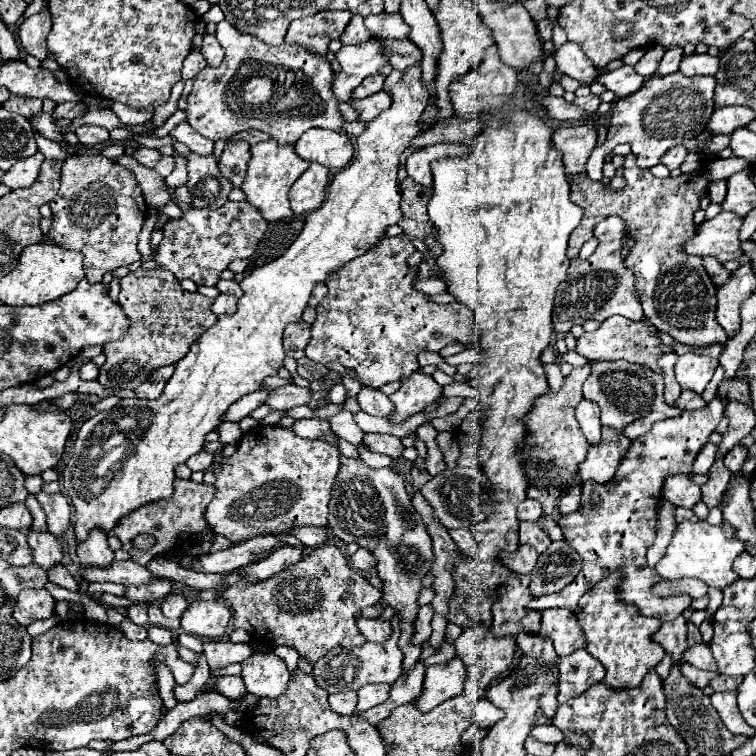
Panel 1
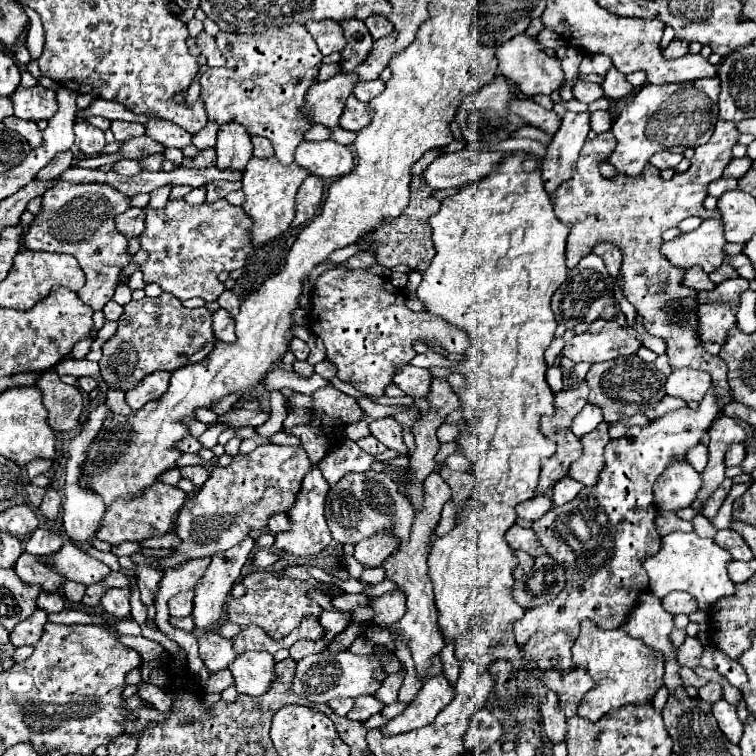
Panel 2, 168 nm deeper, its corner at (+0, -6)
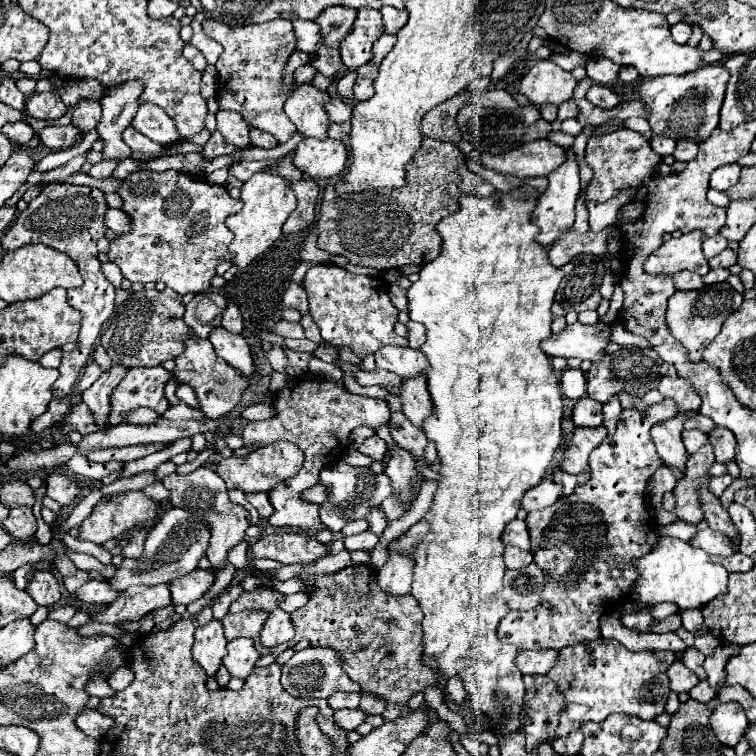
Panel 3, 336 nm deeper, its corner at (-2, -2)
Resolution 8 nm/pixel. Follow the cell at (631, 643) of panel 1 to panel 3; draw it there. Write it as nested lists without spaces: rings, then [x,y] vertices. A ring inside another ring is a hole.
[[[598,638],[594,642],[574,644],[560,650],[556,666],[548,678],[558,684],[564,694],[566,708],[560,714],[556,736],[564,736],[580,728],[582,722],[602,722],[614,712],[632,714],[642,720],[654,720],[664,712],[670,694],[666,670],[674,662],[674,652],[668,650],[626,650],[618,640]]]

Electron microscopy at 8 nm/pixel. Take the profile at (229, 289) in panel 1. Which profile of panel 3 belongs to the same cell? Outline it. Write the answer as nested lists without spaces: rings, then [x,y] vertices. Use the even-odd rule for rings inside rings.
[[[232,302],[226,304],[224,314],[222,314],[222,326],[232,332],[242,332],[242,314],[236,304],[232,304]]]

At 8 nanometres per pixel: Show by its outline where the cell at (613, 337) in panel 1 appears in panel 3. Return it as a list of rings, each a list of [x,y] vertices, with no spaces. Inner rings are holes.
[[[580,322],[566,326],[566,330],[558,336],[552,334],[552,340],[542,342],[542,350],[548,356],[562,358],[580,358],[590,362],[600,362],[606,356],[606,346],[610,342],[611,325],[596,322],[592,326],[584,326]]]

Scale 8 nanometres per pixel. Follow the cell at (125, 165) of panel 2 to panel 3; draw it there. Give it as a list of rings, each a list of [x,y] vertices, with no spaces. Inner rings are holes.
[[[102,160],[100,164],[94,164],[94,166],[90,168],[90,174],[92,174],[94,178],[108,178],[108,176],[112,176],[112,172],[116,170],[118,164],[120,164],[120,162],[108,162],[108,160]]]

